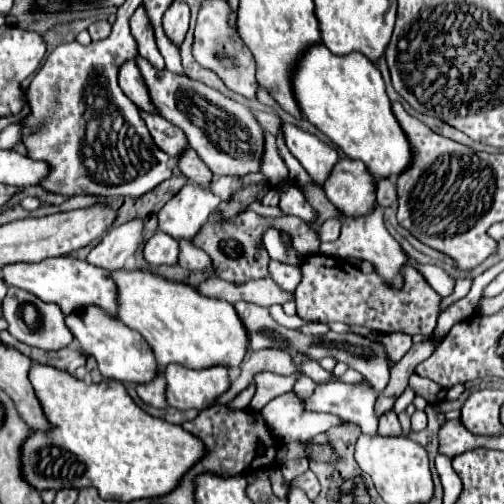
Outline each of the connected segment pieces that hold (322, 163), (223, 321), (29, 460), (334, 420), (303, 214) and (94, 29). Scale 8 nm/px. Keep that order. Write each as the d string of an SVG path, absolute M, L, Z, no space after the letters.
M281 124L281 132L285 138L285 146L301 162L301 166L307 170L313 182L323 184L331 168L339 160L337 150L331 144L319 140L315 134L305 132L295 124Z
M139 268L111 272L111 280L117 286L119 320L145 338L149 348L155 352L159 366L167 366L171 362L193 370L215 364L223 364L227 368L241 366L249 348L247 332L229 302L203 296L195 286L173 282L155 272Z
M33 362L29 370L29 380L35 388L35 396L43 408L43 414L49 424L53 424L51 432L31 432L29 438L21 446L21 472L23 480L27 480L35 490L63 490L63 488L97 488L103 500L139 500L151 496L163 496L163 492L171 492L175 484L181 480L183 472L191 468L199 454L203 454L203 444L195 440L187 430L177 424L169 424L167 420L155 418L139 408L133 398L127 394L123 382L119 380L103 380L99 384L85 384L69 372L57 370L53 366L43 366Z
M287 392L267 402L261 408L261 416L271 434L283 444L293 440L307 442L309 438L345 422L335 414L303 412L303 404L293 392Z
M283 184L279 208L281 208L283 214L297 216L303 222L315 222L319 218L319 214L315 212L315 208L307 202L307 198L303 196L303 192L295 184L291 184L291 186Z
M97 20L89 26L89 34L93 40L105 40L111 34L111 24L107 20Z

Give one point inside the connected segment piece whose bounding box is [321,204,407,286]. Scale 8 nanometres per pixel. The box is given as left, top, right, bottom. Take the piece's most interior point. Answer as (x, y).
(364, 237)

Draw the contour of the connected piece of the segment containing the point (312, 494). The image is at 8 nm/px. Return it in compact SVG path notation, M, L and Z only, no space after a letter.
M307 472L307 474L305 474L305 478L303 478L303 490L307 492L309 500L315 500L315 498L319 496L321 484L319 484L319 480L317 480L317 476L315 476L313 472Z

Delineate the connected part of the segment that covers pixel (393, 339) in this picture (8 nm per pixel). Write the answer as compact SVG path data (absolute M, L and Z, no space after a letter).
M403 333L383 334L381 336L383 346L387 348L387 352L391 352L391 362L400 360L413 345L412 336Z

